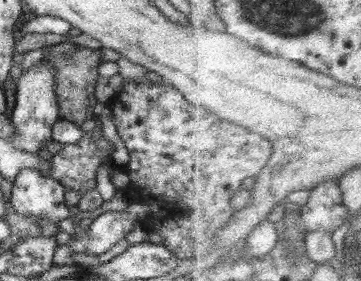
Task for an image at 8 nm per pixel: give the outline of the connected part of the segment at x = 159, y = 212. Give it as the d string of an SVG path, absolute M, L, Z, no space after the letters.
M145 77L124 80L121 92L109 102L109 106L117 134L130 153L130 160L123 168L128 174L130 185L123 189L124 193L135 203L144 205L148 212L142 217L128 215L124 210L99 215L92 220L86 233L87 237L83 240L88 251L96 255L110 251L140 223L160 235L163 245L181 262L207 259L211 256L211 249L217 245L217 237L222 228L227 227L241 209L232 206L234 195L242 187L250 186L251 182L261 175L274 156L274 142L263 134L222 120L204 105L190 105L175 87L164 81L154 83Z

